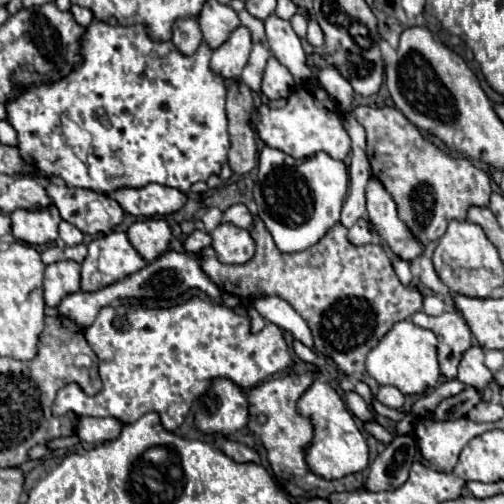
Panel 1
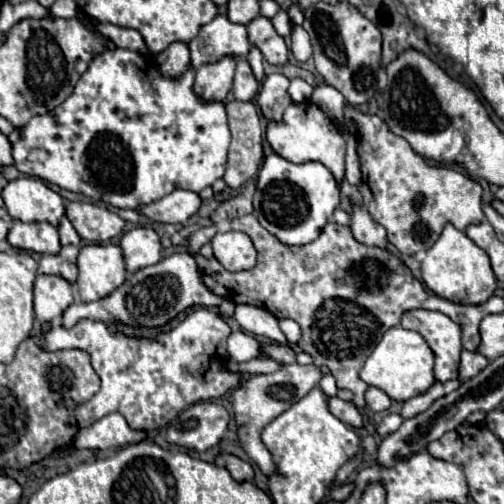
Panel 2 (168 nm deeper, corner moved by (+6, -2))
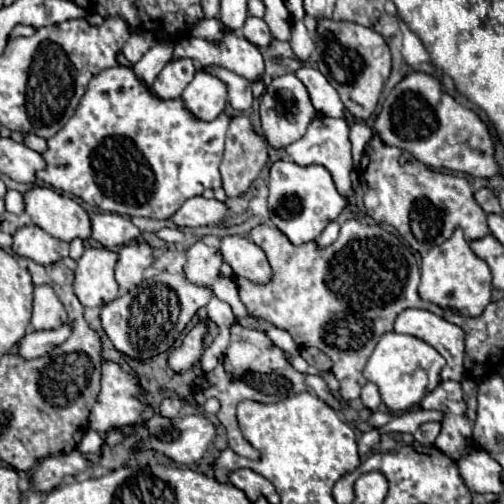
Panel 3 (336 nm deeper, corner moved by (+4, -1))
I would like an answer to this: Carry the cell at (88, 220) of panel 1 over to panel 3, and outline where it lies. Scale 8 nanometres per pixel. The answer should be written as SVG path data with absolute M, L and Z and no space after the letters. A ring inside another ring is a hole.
M99 213L99 215L91 215L91 221L93 221L91 237L107 249L123 247L141 237L141 231L131 223L131 219L123 215Z

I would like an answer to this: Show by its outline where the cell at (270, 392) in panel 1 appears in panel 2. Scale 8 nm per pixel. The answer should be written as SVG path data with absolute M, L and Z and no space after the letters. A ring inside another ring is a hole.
M259 343L261 354L268 355L287 355L276 356L276 359L288 359L285 366L273 374L257 374L251 376L249 380L245 380L237 390L233 390L231 394L231 404L235 404L233 416L237 422L237 432L239 432L239 440L243 450L249 454L249 458L261 468L261 472L265 476L275 474L275 462L273 456L269 452L269 448L265 448L265 444L261 444L261 432L265 428L265 424L269 424L271 420L275 420L281 412L285 412L291 404L295 404L297 400L301 400L311 388L315 388L321 380L321 370L315 364L309 366L301 366L297 364L296 354L288 345L281 345L277 343Z

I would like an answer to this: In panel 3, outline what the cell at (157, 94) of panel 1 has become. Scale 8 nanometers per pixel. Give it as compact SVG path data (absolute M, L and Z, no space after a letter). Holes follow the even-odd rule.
M127 67L105 69L91 79L85 97L81 99L75 115L67 125L47 141L47 169L37 173L45 185L71 193L91 207L107 213L129 217L171 219L171 215L191 197L201 195L205 189L221 187L219 165L223 159L223 145L229 127L229 117L219 115L215 121L199 121L185 107L181 99L161 101L153 97L143 81Z

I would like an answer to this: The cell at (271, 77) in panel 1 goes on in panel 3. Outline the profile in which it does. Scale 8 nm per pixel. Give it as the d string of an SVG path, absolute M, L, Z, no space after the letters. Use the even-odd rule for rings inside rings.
M293 73L275 77L275 79L271 79L267 83L265 93L261 95L261 109L259 109L259 113L261 113L263 135L267 139L267 145L271 145L273 149L285 149L293 141L301 139L305 135L305 131L307 131L307 125L317 115L311 99L309 99L307 87Z

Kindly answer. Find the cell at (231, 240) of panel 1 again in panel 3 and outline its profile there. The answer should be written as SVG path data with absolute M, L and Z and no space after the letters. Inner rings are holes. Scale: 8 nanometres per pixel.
M241 235L221 239L221 255L237 277L265 285L271 281L271 265L261 247Z

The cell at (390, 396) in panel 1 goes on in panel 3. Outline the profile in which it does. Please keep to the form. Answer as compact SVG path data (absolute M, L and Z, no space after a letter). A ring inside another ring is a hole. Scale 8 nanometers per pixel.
M367 383L367 385L361 389L361 403L363 403L367 409L377 411L377 407L381 405L381 397L379 397L379 389L377 389L377 385Z

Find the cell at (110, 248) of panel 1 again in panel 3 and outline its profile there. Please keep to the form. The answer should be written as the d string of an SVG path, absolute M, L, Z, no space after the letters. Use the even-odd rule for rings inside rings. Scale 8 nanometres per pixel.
M87 247L83 251L81 259L77 261L73 289L75 289L75 295L85 309L101 309L103 305L107 305L119 297L119 285L115 283L115 275L113 275L115 261L117 261L117 253L113 253L105 247L99 247L99 249Z

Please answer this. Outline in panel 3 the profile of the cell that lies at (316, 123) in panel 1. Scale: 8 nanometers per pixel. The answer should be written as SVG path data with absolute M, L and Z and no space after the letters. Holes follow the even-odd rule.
M321 115L321 117L313 119L307 133L299 141L291 143L285 151L291 155L291 159L297 165L323 165L333 175L333 183L335 183L337 191L349 199L349 207L357 213L355 193L351 191L351 177L349 177L349 173L353 169L353 159L351 159L351 141L349 141L347 131L349 131L349 125L345 119L331 119L331 117Z

